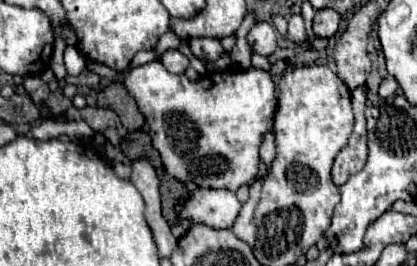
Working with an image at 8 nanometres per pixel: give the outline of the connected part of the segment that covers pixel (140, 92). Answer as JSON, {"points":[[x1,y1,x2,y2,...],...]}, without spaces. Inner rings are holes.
{"points":[[155,60,129,70,125,76,125,86,129,94,133,94,141,114,147,116,153,148,159,152,167,174,181,182,195,182,203,188,227,188,237,192,239,186,251,184,257,178,261,134,273,126,277,106,275,84,265,70,257,68,241,72,217,70,211,74,215,76,203,76,201,80,191,82,187,76,169,74,167,68]]}

